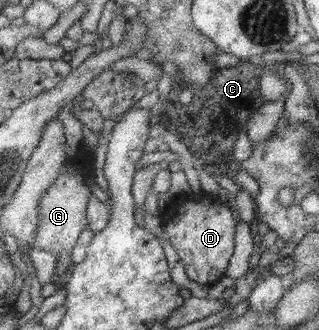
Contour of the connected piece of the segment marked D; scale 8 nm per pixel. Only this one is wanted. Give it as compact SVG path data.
M206 196L204 200L186 200L182 206L172 206L172 216L170 210L166 212L166 219L162 221L164 236L178 256L182 265L180 271L191 282L209 286L224 277L228 258L234 250L234 219L230 213L223 201L214 200L211 196Z

